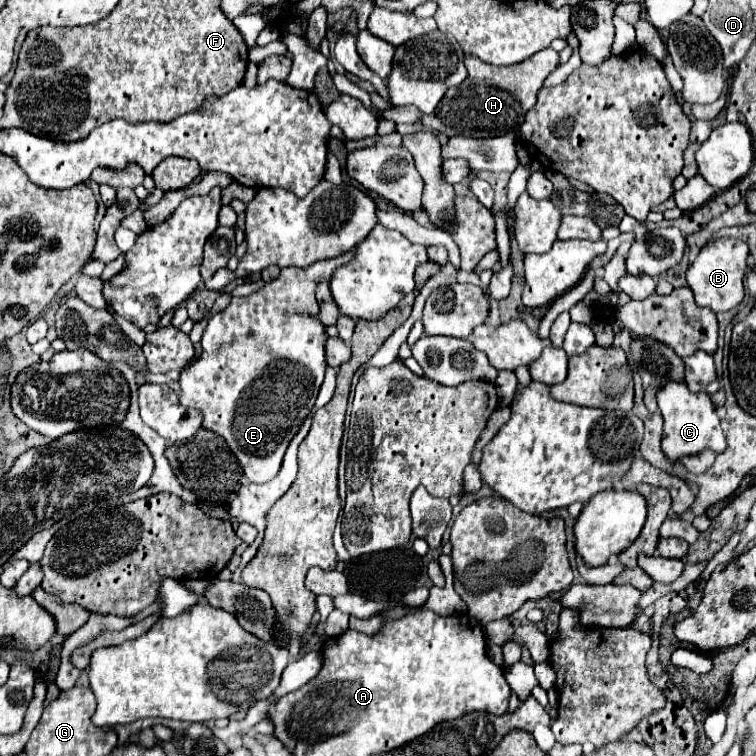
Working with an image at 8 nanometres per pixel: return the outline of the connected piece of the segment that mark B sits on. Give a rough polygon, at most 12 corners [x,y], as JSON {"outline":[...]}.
{"outline":[[735,237],[709,241],[687,269],[699,307],[743,301],[749,249]]}

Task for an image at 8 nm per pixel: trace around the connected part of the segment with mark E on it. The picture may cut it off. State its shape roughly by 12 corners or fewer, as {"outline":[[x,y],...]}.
{"outline":[[285,267],[209,319],[179,403],[277,475],[323,383],[315,285]]}

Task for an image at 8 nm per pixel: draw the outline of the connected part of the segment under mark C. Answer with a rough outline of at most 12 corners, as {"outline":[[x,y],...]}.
{"outline":[[667,381],[657,393],[669,461],[727,443],[707,393]]}

